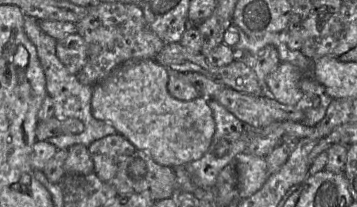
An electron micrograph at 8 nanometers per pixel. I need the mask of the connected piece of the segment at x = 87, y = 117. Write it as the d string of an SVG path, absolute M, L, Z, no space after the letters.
M31 16L24 18L24 31L37 50L38 58L44 71L47 95L54 103L54 117L60 120L76 118L83 122L84 130L79 134L66 134L50 137L46 141L57 149L68 149L72 145L82 144L88 147L94 141L108 135L117 134L116 129L108 122L97 120L92 115L91 98L93 87L79 82L76 75L71 74L56 55L57 40L46 34L39 26L39 20Z

